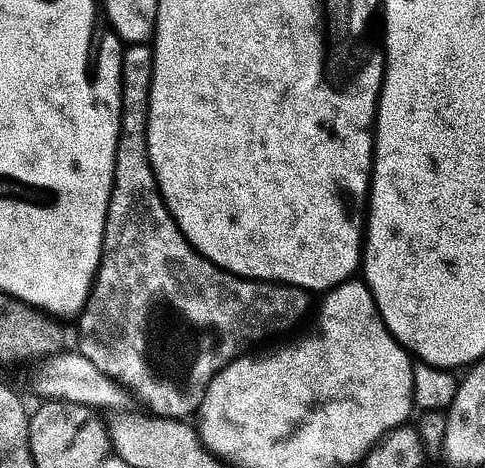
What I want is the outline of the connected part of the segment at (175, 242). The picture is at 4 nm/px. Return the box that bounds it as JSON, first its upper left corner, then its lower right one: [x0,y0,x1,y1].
[76,43,262,421]

